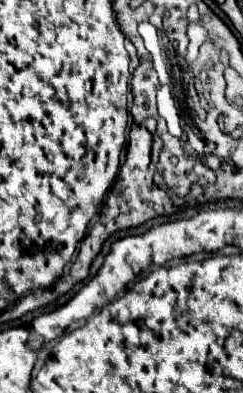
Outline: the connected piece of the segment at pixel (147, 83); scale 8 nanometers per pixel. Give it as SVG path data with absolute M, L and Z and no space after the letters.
M151 60L139 62L139 66L133 72L133 82L131 82L131 92L135 100L141 98L155 98L155 86L157 84L157 72L151 66Z

